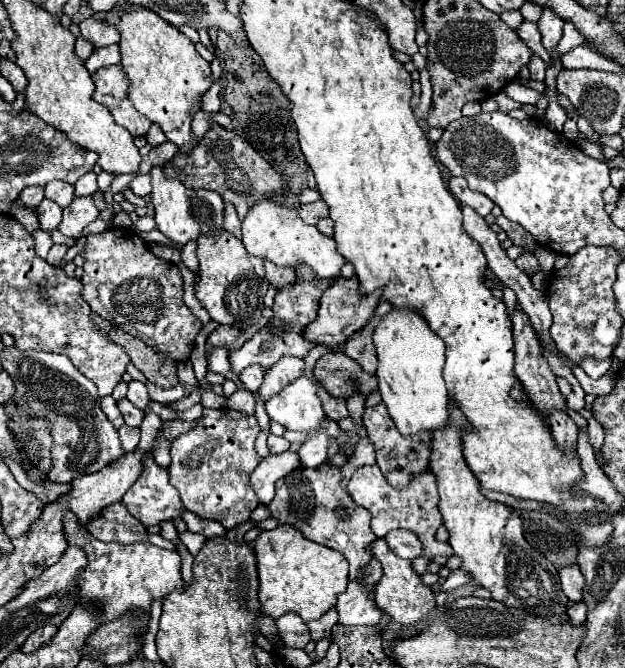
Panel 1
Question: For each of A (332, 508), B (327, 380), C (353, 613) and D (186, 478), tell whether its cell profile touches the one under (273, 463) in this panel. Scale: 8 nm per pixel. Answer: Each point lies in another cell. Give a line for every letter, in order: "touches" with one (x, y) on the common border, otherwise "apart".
A: touches (291, 471)
B: apart
C: apart
D: touches (251, 485)

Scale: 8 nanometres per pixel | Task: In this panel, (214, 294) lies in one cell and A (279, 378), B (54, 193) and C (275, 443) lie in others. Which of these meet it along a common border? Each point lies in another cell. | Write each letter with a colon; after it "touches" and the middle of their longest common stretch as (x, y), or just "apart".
A: apart
B: apart
C: apart

